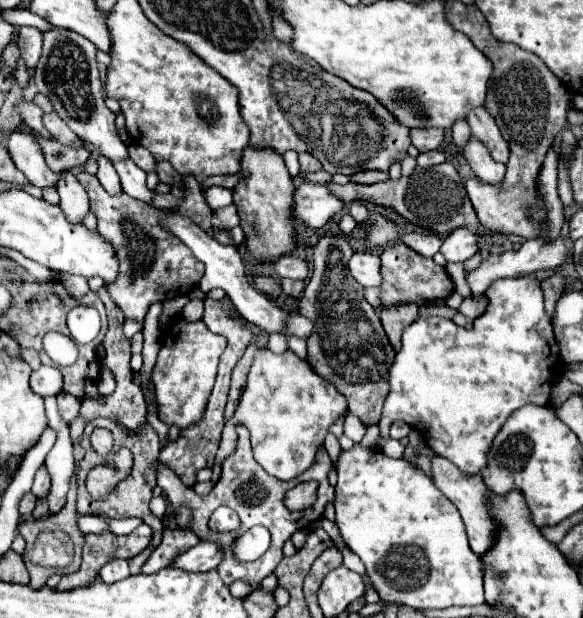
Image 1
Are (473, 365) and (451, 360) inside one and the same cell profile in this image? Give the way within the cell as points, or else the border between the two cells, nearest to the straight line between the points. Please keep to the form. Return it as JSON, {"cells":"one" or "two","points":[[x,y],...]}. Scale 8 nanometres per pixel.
{"cells":"one","points":[[462,358]]}

